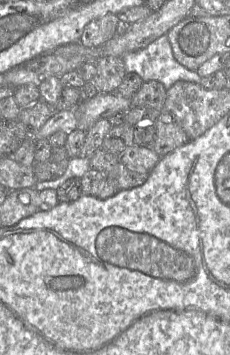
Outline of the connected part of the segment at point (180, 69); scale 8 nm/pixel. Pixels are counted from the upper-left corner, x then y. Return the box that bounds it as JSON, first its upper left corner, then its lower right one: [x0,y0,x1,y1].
[123,34,202,89]

